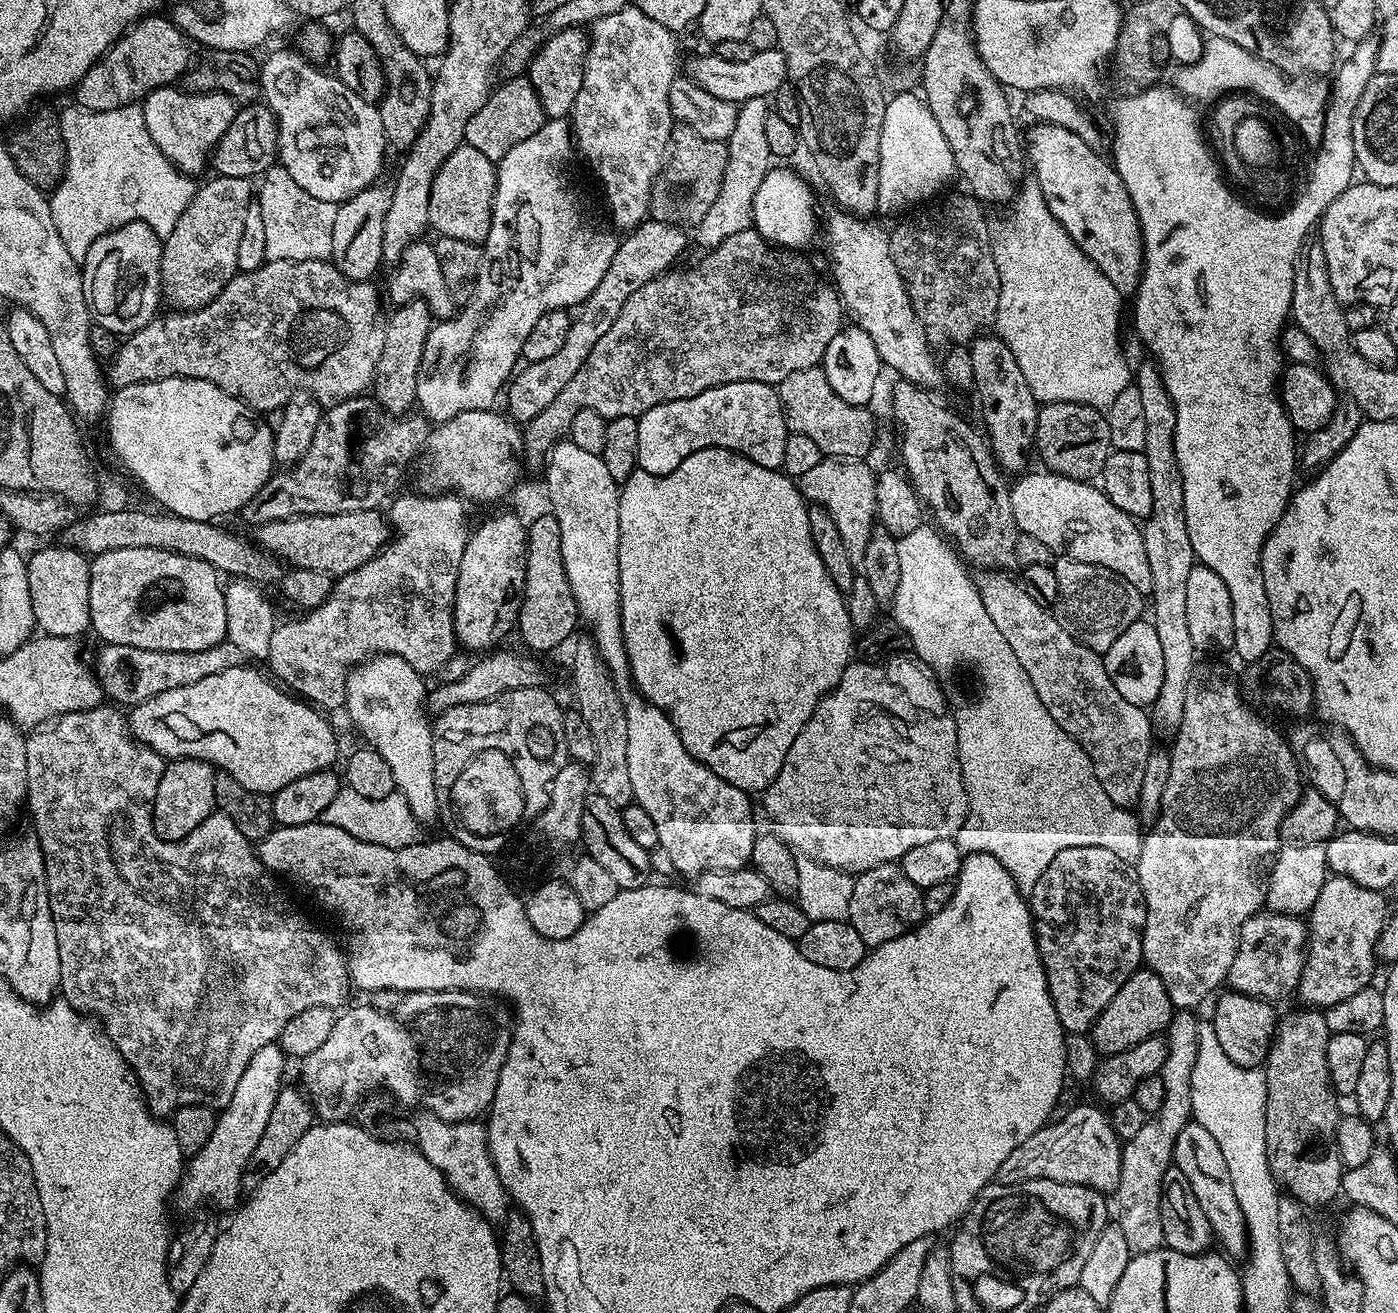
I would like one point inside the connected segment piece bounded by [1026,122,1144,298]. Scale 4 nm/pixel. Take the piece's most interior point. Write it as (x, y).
(1086, 194)

